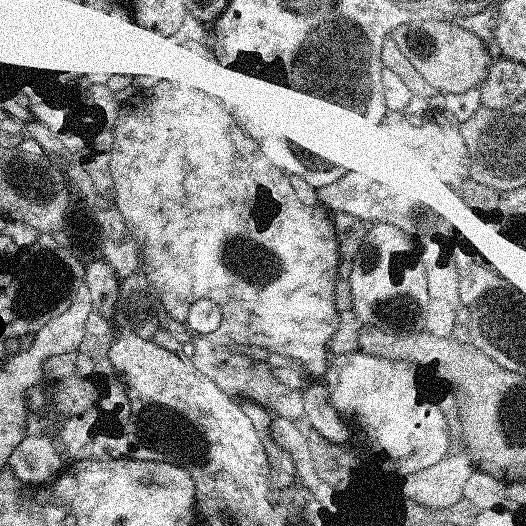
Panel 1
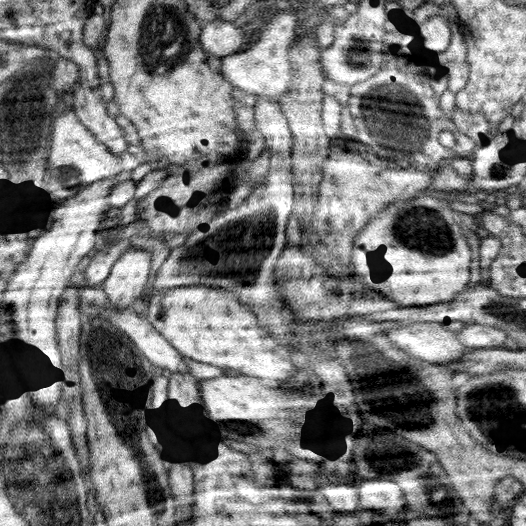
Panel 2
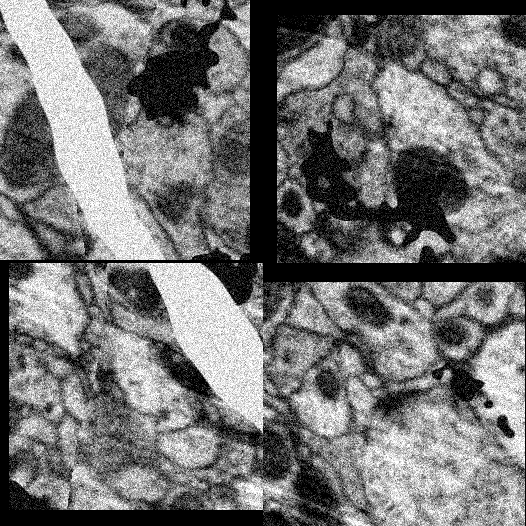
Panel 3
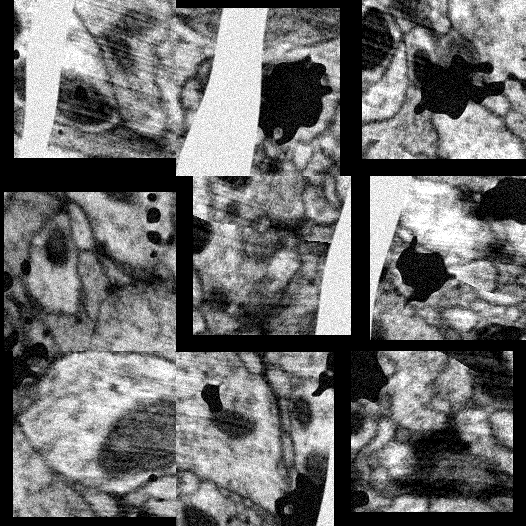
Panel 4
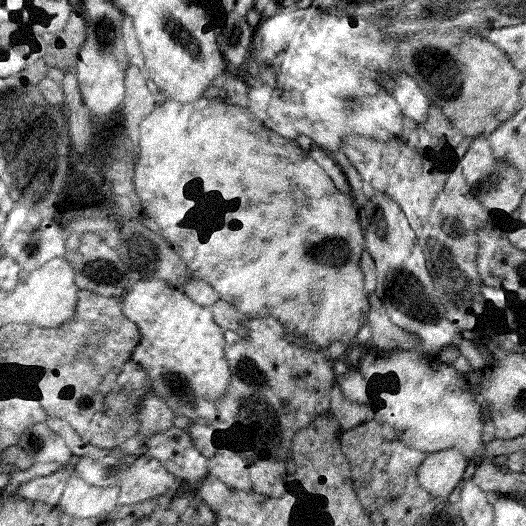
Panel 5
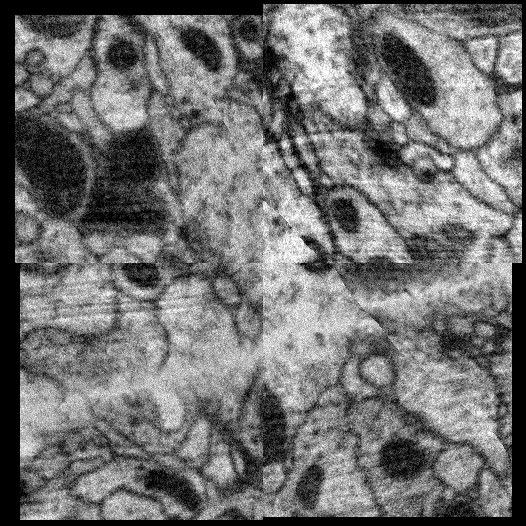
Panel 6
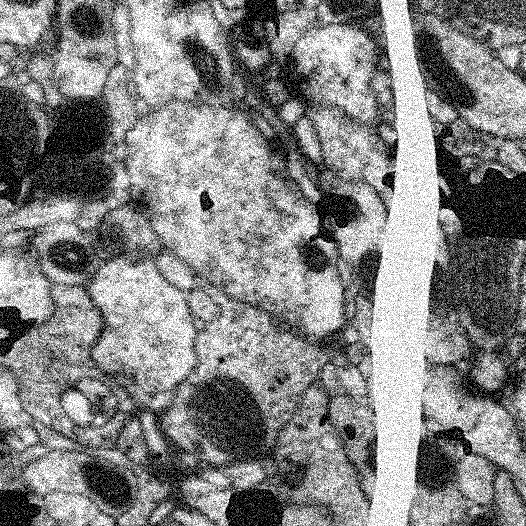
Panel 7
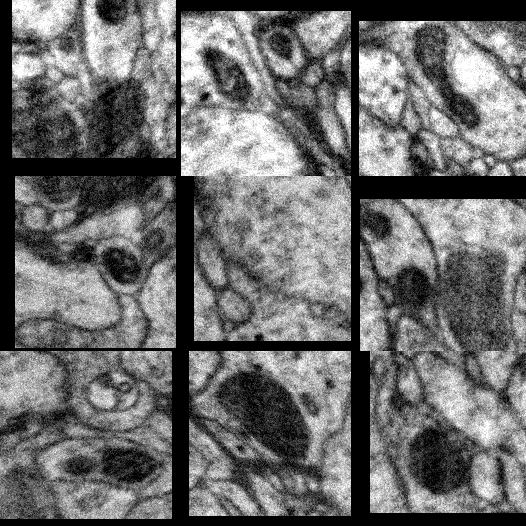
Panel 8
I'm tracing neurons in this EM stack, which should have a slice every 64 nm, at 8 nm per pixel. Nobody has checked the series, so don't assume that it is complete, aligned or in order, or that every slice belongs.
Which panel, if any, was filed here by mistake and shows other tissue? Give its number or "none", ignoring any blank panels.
2

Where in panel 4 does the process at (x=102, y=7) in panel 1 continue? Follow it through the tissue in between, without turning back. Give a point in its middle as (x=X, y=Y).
(x=29, y=208)

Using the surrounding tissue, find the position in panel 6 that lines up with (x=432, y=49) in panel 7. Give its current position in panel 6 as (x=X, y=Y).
(x=393, y=34)

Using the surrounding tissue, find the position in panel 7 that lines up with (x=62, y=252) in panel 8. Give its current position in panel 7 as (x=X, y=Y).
(x=0, y=241)

